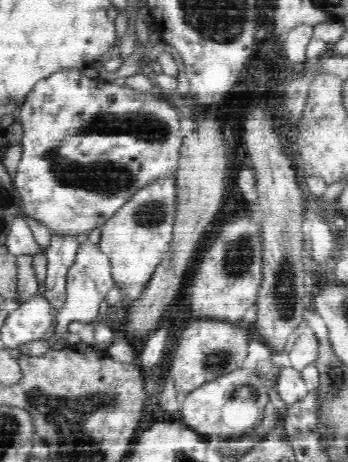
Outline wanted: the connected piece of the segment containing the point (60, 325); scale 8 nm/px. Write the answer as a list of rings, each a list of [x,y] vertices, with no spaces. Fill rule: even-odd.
[[[89,241],[85,242],[78,250],[75,263],[70,267],[66,277],[65,306],[59,310],[59,316],[55,318],[54,334],[46,341],[49,345],[55,346],[62,333],[68,332],[67,325],[71,321],[92,322],[99,313],[99,304],[114,285],[112,267],[109,256],[100,251],[98,245]]]

